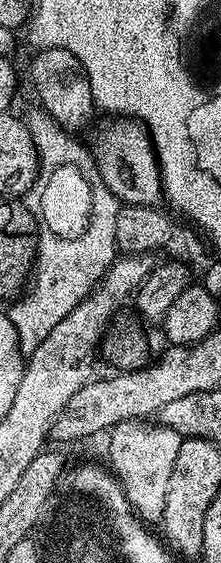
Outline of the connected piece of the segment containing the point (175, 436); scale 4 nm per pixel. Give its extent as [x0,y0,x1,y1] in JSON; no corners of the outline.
[107,420,183,523]

